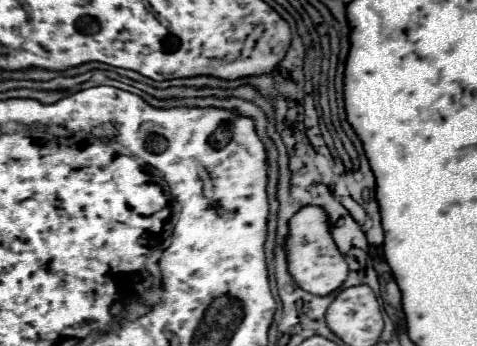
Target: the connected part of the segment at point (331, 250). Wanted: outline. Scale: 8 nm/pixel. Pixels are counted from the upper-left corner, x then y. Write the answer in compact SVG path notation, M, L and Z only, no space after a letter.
M317 205L301 207L289 221L289 235L285 241L287 265L293 281L315 295L329 295L339 289L347 277L347 263L329 233L329 217Z

